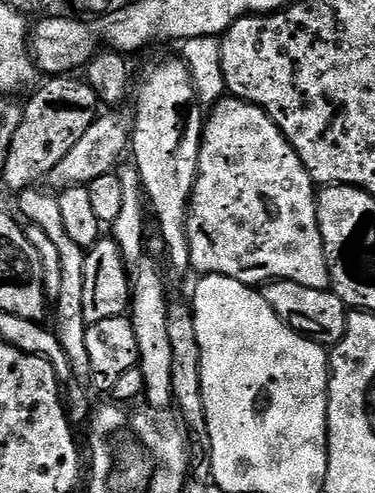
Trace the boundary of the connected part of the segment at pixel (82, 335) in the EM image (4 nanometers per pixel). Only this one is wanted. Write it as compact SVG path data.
M31 188L21 191L17 195L18 210L29 225L40 228L40 232L44 232L48 236L48 240L52 240L52 244L56 247L56 252L60 256L60 296L56 299L55 308L52 310L52 318L54 314L54 323L52 329L60 340L60 348L64 348L64 356L70 362L69 377L74 378L70 390L68 386L68 402L71 407L82 410L86 406L86 386L91 385L90 381L90 365L88 364L88 336L86 335L87 323L84 320L84 260L86 259L86 251L80 248L80 244L75 244L69 238L68 232L64 229L64 219L60 212L60 204L57 197L53 193L45 194L42 188Z

